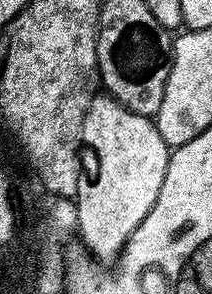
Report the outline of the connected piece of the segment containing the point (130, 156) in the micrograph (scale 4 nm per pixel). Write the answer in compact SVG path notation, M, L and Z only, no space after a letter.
M105 93L95 94L90 101L90 108L82 122L81 142L90 146L94 159L98 162L98 172L94 179L79 182L76 202L78 206L77 234L82 234L86 242L85 250L95 260L117 260L122 246L132 237L134 230L148 217L156 197L160 193L160 185L164 185L164 173L168 169L172 151L166 146L164 137L160 137L158 124L149 115L132 113L124 105L120 105L114 98Z

